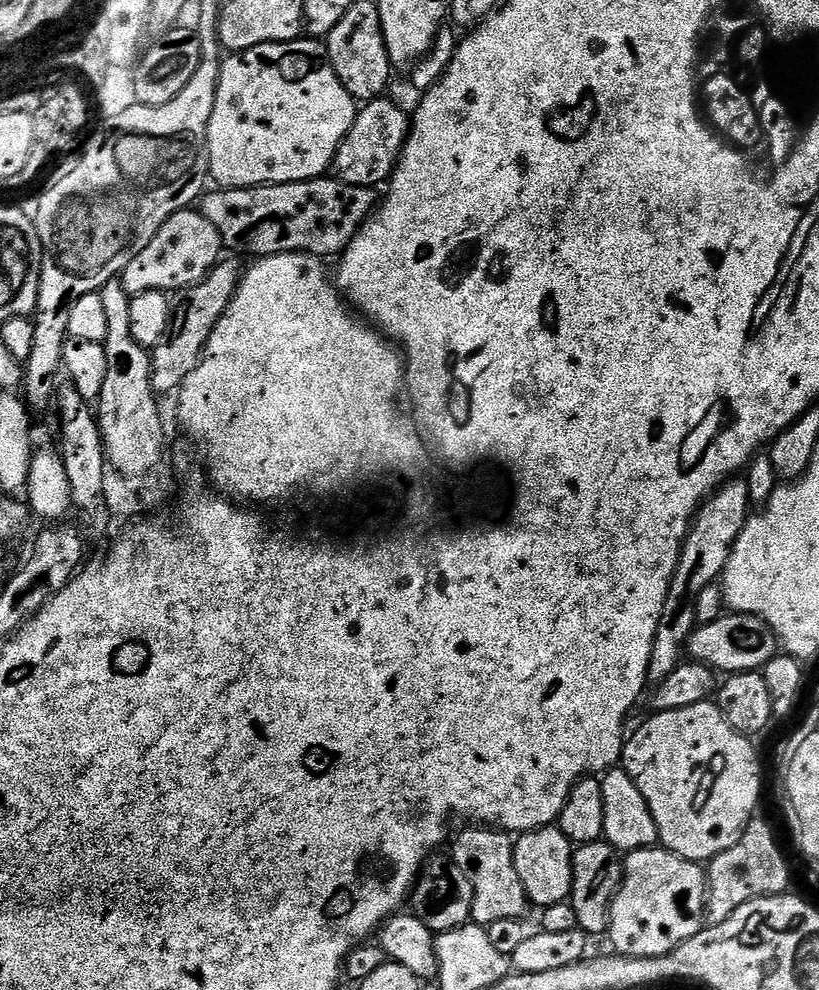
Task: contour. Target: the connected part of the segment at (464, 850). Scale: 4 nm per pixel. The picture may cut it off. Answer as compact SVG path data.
M464 826L452 840L452 863L470 878L474 890L472 902L472 920L481 926L487 926L502 918L521 919L524 911L530 908L528 896L524 893L522 878L514 866L514 840L509 833L491 826Z

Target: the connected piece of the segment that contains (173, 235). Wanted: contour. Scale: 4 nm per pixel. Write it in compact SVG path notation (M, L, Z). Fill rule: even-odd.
M198 210L175 212L150 238L150 246L142 250L124 267L122 283L129 297L143 292L175 293L192 288L204 279L221 259L222 241L218 230ZM220 256L220 257L219 257ZM176 288L176 289L175 289Z

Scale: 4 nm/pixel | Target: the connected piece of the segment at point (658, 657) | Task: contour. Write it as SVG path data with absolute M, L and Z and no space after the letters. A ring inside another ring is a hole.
M733 478L724 481L703 504L692 518L692 526L684 545L680 547L680 561L672 575L672 581L658 618L658 630L654 630L654 642L650 650L648 663L648 684L655 686L672 674L682 663L689 637L692 636L696 623L696 599L707 584L715 584L723 577L724 568L732 553L738 534L750 515L748 498L748 481L744 478Z

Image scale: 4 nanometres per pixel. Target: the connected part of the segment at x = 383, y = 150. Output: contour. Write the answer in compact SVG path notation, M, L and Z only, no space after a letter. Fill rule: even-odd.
M388 98L367 101L357 111L352 129L338 146L330 167L331 175L343 184L352 184L356 188L377 186L380 183L383 185L391 177L392 169L400 159L404 141L408 139L409 127L409 113L404 113L398 105L391 104Z

